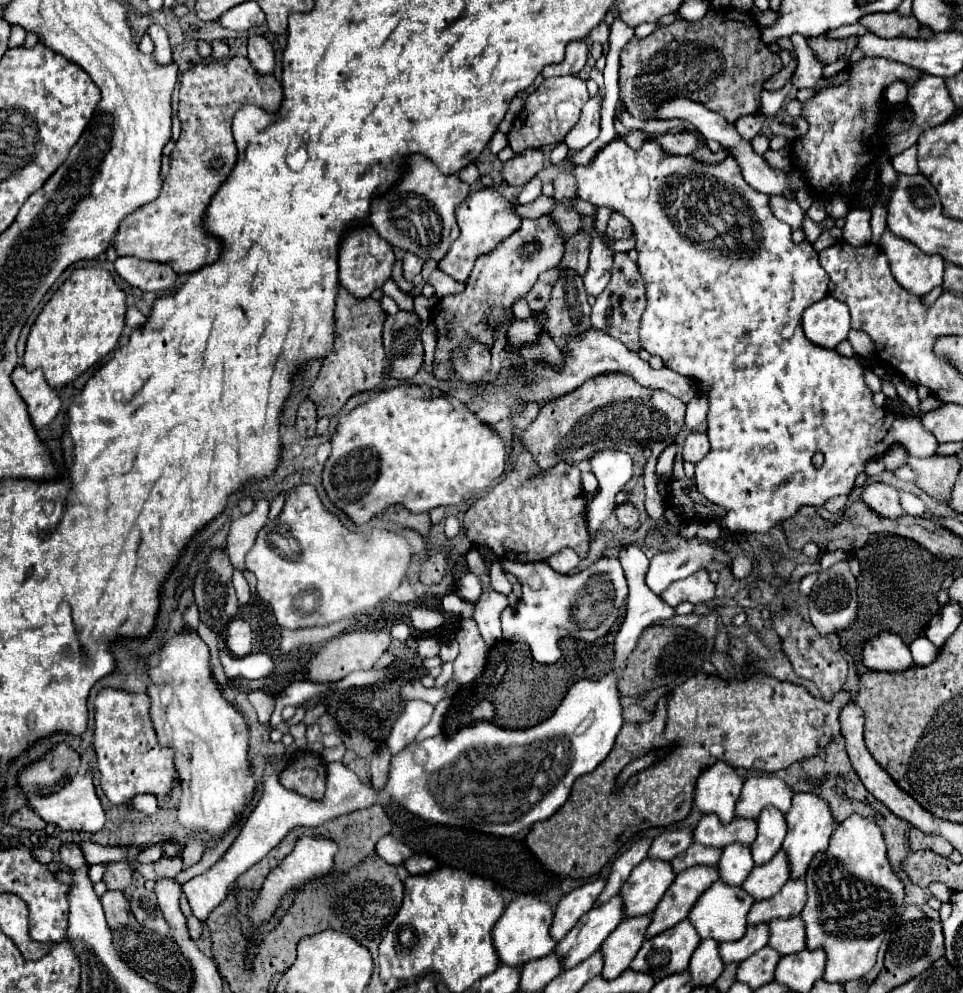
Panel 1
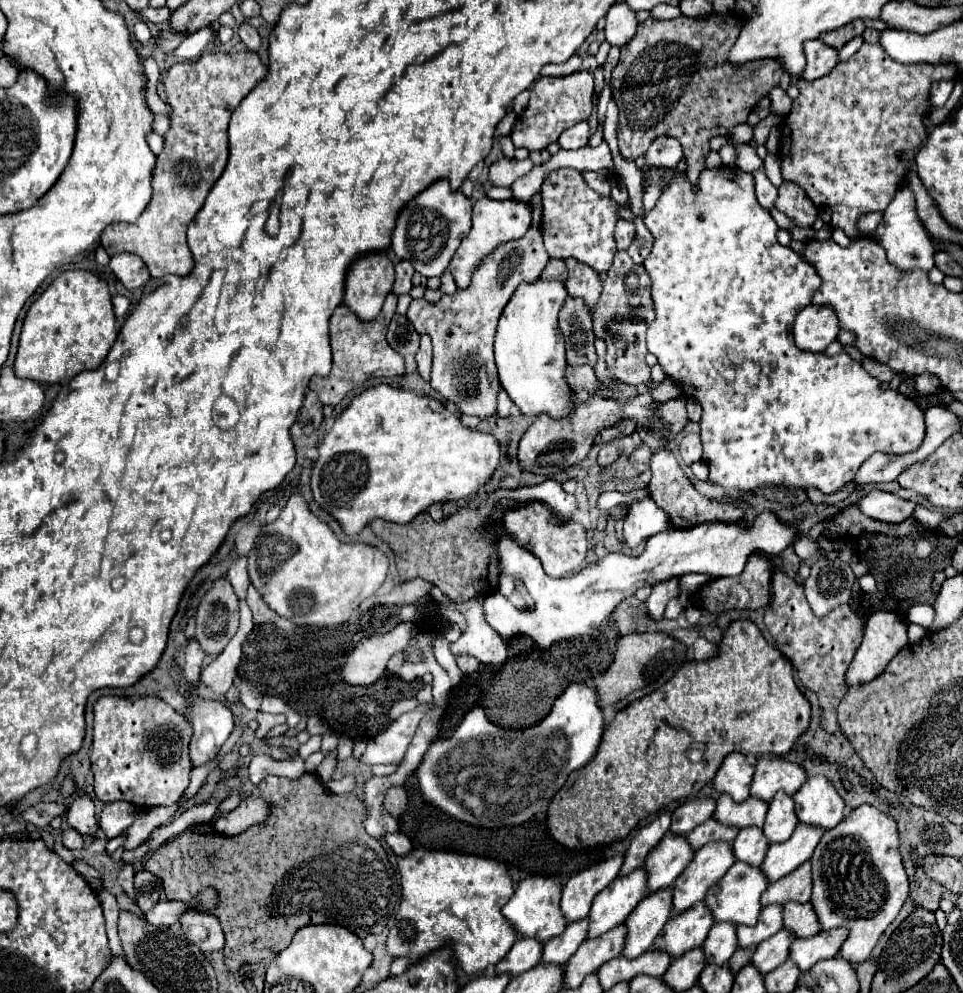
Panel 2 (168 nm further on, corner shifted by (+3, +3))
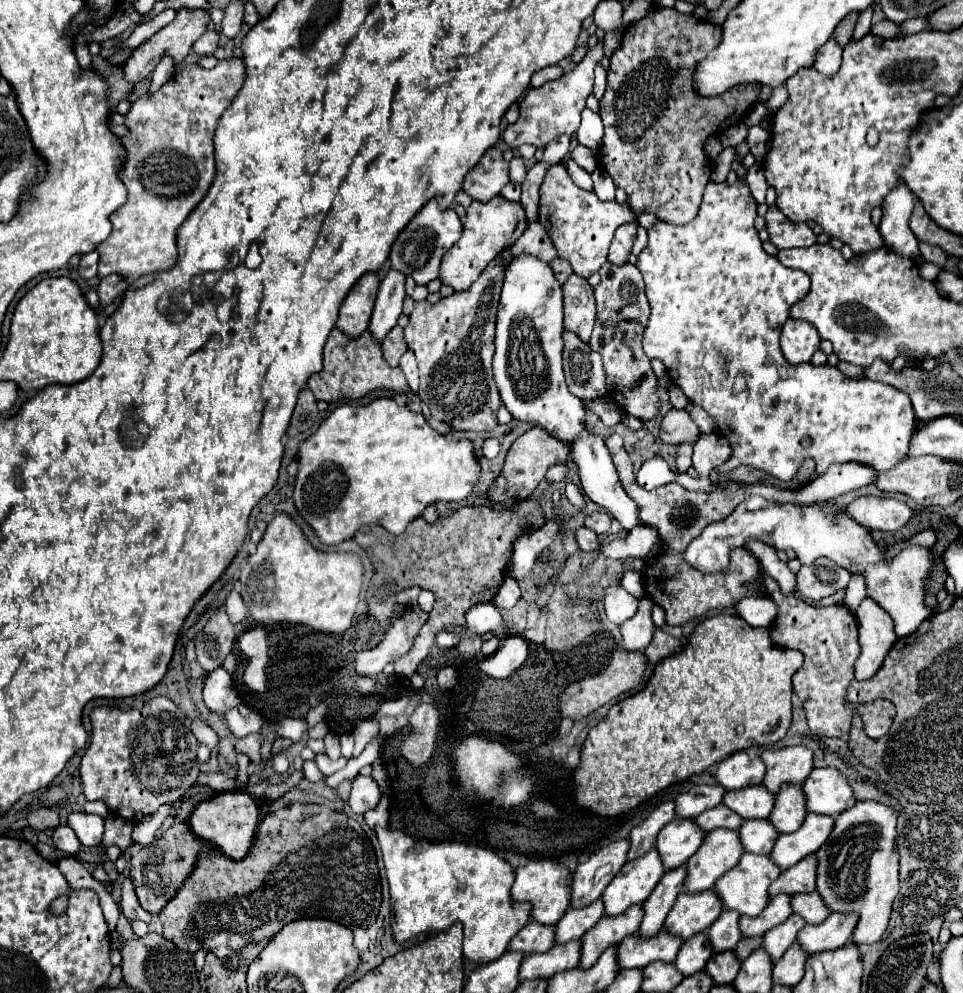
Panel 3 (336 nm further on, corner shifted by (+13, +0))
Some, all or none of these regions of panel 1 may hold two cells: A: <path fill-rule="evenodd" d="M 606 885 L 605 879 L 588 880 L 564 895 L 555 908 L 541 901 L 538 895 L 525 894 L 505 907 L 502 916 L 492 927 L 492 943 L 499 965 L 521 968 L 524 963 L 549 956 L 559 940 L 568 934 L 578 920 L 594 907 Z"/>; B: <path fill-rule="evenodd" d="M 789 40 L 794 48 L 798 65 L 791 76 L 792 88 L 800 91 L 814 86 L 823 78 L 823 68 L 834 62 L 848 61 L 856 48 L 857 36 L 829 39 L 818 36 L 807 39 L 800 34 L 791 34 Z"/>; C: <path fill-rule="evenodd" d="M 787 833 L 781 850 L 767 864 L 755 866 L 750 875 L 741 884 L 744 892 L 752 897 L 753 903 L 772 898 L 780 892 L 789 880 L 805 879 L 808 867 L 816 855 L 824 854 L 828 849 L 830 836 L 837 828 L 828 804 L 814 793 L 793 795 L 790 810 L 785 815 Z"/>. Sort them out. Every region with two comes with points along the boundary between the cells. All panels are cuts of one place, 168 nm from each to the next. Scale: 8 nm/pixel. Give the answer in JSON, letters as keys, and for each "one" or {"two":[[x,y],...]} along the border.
{"A":{"two":[[554,908],[548,933],[556,942]]},"B":{"two":[[807,39],[806,43],[811,52],[824,65]]},"C":{"two":[[781,848],[787,859],[789,879]]}}

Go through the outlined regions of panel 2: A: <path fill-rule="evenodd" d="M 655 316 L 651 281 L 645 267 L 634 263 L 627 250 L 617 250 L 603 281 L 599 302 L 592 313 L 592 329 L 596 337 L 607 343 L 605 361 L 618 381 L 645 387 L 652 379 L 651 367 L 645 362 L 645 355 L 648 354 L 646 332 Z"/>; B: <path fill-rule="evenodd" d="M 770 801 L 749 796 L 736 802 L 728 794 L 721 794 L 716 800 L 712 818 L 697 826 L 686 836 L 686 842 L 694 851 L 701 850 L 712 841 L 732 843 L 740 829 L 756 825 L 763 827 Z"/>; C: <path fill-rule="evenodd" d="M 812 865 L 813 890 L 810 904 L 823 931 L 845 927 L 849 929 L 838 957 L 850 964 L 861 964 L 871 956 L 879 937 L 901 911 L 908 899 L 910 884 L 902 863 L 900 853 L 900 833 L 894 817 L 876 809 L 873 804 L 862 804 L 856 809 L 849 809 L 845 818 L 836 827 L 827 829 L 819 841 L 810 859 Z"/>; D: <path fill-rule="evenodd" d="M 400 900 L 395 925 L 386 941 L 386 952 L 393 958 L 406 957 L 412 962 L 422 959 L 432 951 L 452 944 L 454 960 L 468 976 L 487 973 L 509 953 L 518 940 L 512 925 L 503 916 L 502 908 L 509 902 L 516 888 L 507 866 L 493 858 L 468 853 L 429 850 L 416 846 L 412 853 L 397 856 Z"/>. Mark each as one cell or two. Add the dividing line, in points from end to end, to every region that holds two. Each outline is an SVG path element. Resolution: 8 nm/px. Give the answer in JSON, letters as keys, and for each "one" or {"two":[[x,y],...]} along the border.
{"A":"one","B":{"two":[[712,818],[720,823],[729,824],[739,829]]},"C":"one","D":"one"}

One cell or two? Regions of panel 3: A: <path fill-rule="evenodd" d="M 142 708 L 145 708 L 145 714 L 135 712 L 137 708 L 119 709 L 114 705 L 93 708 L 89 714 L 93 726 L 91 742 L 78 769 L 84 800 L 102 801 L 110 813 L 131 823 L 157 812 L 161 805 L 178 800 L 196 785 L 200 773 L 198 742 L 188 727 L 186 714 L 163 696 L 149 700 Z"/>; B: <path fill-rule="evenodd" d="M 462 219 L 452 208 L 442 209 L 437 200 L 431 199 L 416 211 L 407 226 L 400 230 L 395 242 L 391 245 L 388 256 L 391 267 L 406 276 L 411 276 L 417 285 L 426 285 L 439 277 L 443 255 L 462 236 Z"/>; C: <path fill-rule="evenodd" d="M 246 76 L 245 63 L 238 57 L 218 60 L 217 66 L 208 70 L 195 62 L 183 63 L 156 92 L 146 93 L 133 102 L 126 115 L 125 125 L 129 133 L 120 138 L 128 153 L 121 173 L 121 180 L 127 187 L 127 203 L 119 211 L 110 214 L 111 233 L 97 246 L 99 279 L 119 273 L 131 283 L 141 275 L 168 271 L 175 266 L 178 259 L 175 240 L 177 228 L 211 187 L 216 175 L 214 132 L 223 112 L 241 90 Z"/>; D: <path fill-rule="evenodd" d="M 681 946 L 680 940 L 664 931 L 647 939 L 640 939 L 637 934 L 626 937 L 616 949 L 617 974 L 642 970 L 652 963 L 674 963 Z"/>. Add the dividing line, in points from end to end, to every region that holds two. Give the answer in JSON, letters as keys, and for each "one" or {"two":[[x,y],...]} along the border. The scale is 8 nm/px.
{"A":"one","B":"one","C":"one","D":"one"}

